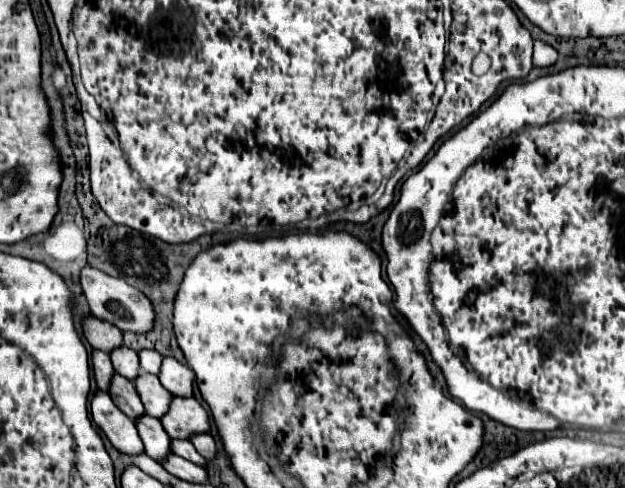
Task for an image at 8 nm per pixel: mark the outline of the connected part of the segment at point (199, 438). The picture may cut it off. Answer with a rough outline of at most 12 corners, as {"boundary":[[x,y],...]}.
{"boundary":[[209,433],[189,437],[205,459],[215,457],[215,439]]}

